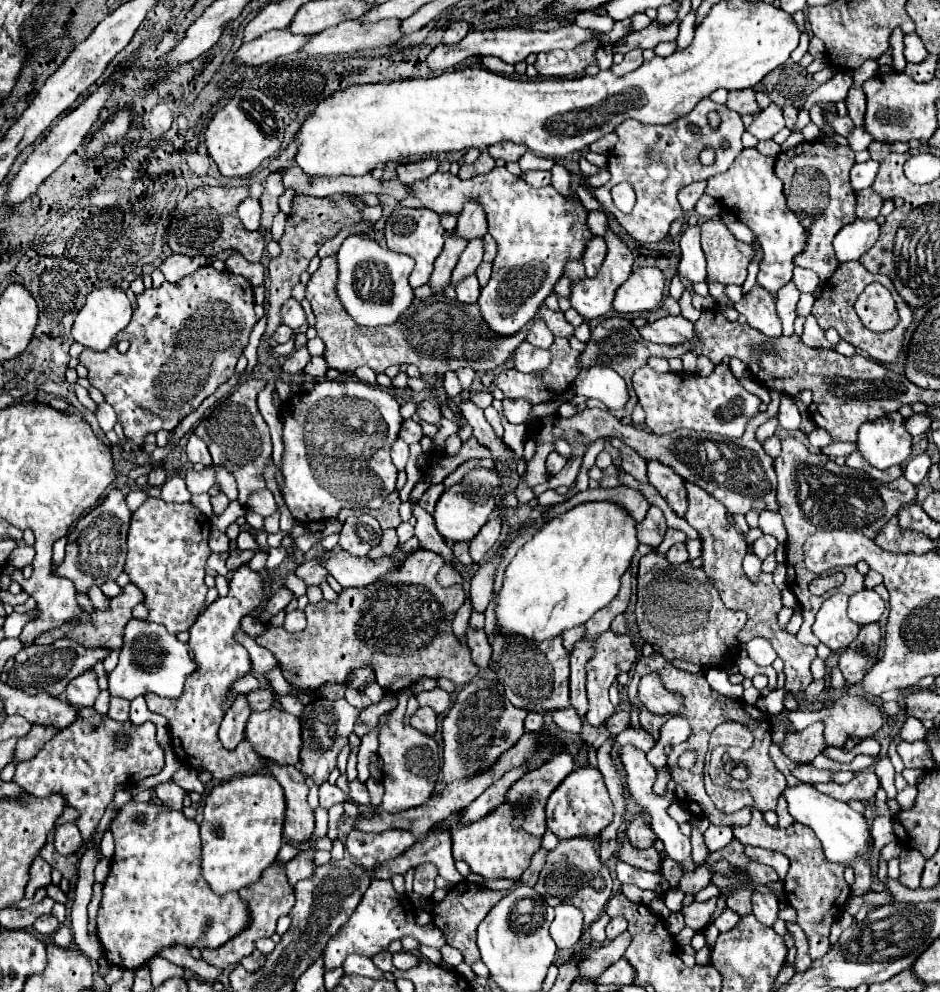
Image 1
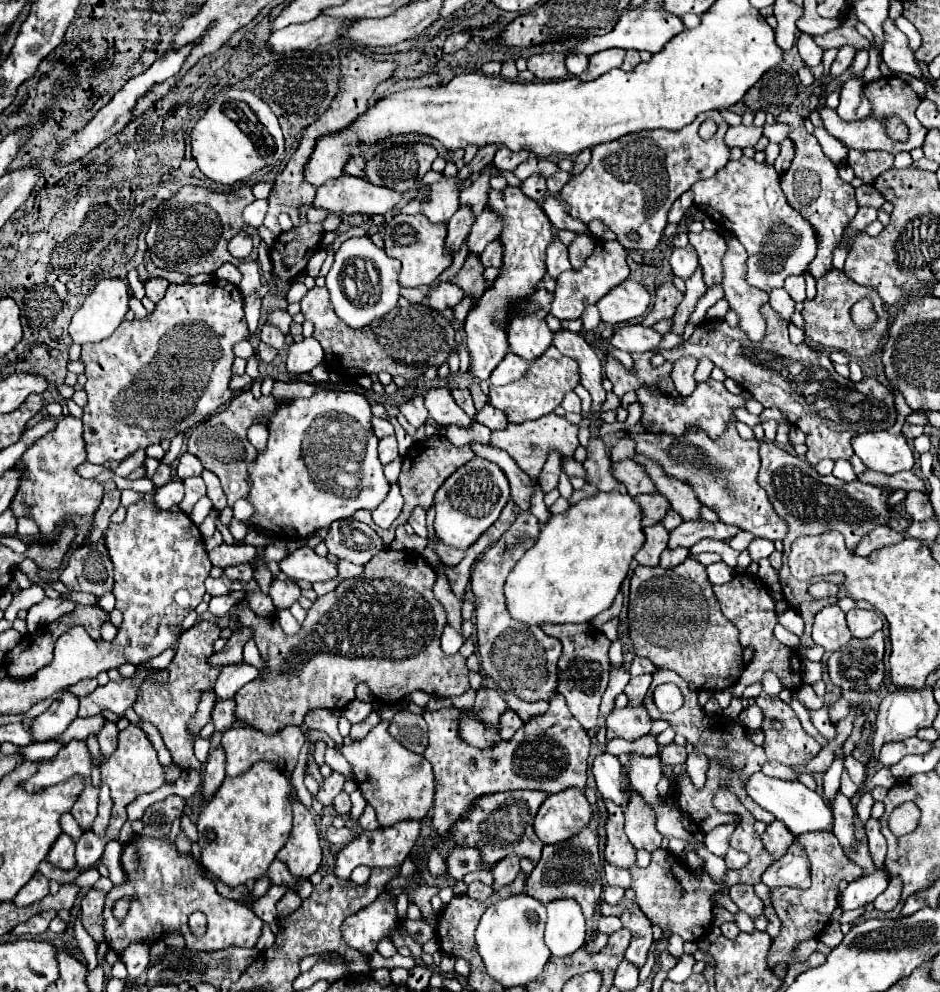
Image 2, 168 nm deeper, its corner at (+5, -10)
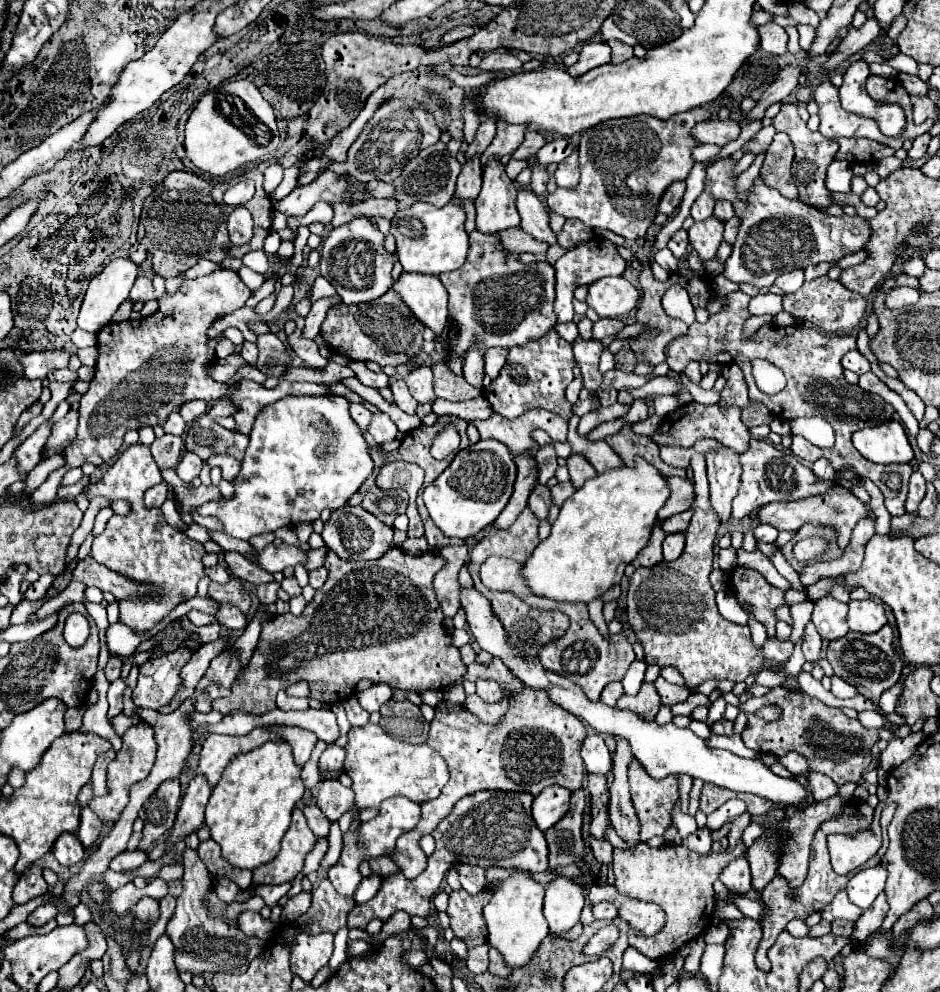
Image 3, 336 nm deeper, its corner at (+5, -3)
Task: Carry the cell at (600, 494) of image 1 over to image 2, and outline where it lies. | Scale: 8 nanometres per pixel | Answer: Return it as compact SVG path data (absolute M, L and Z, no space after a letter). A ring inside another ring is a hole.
M655 493L655 495L637 495L637 497L633 497L633 501L641 507L641 513L643 513L641 525L643 527L659 523L663 519L667 507L669 507L669 501L661 493Z

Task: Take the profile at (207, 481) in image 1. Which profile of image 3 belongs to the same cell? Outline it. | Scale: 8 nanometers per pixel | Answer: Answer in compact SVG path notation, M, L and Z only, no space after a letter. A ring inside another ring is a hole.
M161 482L145 492L143 504L145 504L145 508L159 508L165 502L165 498L167 498L167 484Z

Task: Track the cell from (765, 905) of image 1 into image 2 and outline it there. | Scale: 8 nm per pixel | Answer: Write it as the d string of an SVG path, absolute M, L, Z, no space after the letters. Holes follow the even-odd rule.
M737 883L737 885L731 885L729 887L729 897L733 899L733 903L739 907L739 911L747 913L749 917L761 917L763 915L763 901L755 895L753 887L751 885L745 885L745 883Z

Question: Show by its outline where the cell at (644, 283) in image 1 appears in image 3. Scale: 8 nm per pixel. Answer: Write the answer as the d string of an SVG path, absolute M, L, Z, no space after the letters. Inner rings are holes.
M623 276L601 278L587 286L585 304L593 308L601 318L619 318L639 304L637 288Z

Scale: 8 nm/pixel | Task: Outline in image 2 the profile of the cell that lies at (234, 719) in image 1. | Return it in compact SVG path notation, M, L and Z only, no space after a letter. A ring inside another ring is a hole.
M219 745L211 755L203 771L203 797L209 799L225 779L225 751Z

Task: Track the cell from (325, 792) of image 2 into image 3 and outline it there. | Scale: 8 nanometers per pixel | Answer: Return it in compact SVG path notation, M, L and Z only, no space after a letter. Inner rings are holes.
M329 744L327 750L321 754L319 766L323 770L335 770L335 772L343 772L343 760L345 760L345 748L337 746L337 744Z

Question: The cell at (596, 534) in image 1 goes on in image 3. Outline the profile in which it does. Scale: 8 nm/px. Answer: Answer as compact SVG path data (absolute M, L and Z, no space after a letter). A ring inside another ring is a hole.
M637 458L633 468L621 466L589 478L583 488L579 488L569 500L565 500L559 518L551 526L551 536L535 548L521 574L525 576L531 590L539 596L563 602L591 602L593 598L599 598L605 590L619 584L625 566L639 554L639 550L647 546L651 530L657 524L657 512L661 510L661 506L665 506L667 498L667 478L663 478L657 468L649 466L649 462L643 458Z

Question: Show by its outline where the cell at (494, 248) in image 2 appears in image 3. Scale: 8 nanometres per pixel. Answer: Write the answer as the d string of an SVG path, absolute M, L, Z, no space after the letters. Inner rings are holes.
M521 226L517 228L507 228L507 230L501 230L497 232L505 250L509 252L533 252L533 254L547 254L547 248L549 244L541 244L539 240L533 240L533 236L529 236Z

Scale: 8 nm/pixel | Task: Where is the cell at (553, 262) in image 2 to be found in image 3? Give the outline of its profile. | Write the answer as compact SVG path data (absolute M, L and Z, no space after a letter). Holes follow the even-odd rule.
M519 190L517 192L517 210L521 216L521 228L531 234L533 238L555 244L557 238L549 228L549 214L541 200L531 190Z

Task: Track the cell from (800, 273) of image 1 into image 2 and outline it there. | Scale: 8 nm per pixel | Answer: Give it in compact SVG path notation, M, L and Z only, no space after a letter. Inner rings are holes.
M787 277L785 291L791 295L793 301L805 301L805 279L803 277Z

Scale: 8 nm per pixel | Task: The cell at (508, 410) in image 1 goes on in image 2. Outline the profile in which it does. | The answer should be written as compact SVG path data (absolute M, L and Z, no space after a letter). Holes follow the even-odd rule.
M485 405L481 411L477 411L475 421L487 425L487 427L493 429L493 431L509 425L509 419L505 419L505 413L503 413L503 411L497 411L493 405Z

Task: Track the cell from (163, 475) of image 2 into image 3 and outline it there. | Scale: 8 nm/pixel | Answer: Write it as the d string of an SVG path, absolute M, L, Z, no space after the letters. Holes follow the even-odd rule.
M163 434L151 444L151 454L159 468L175 468L183 452L183 438L173 434Z

